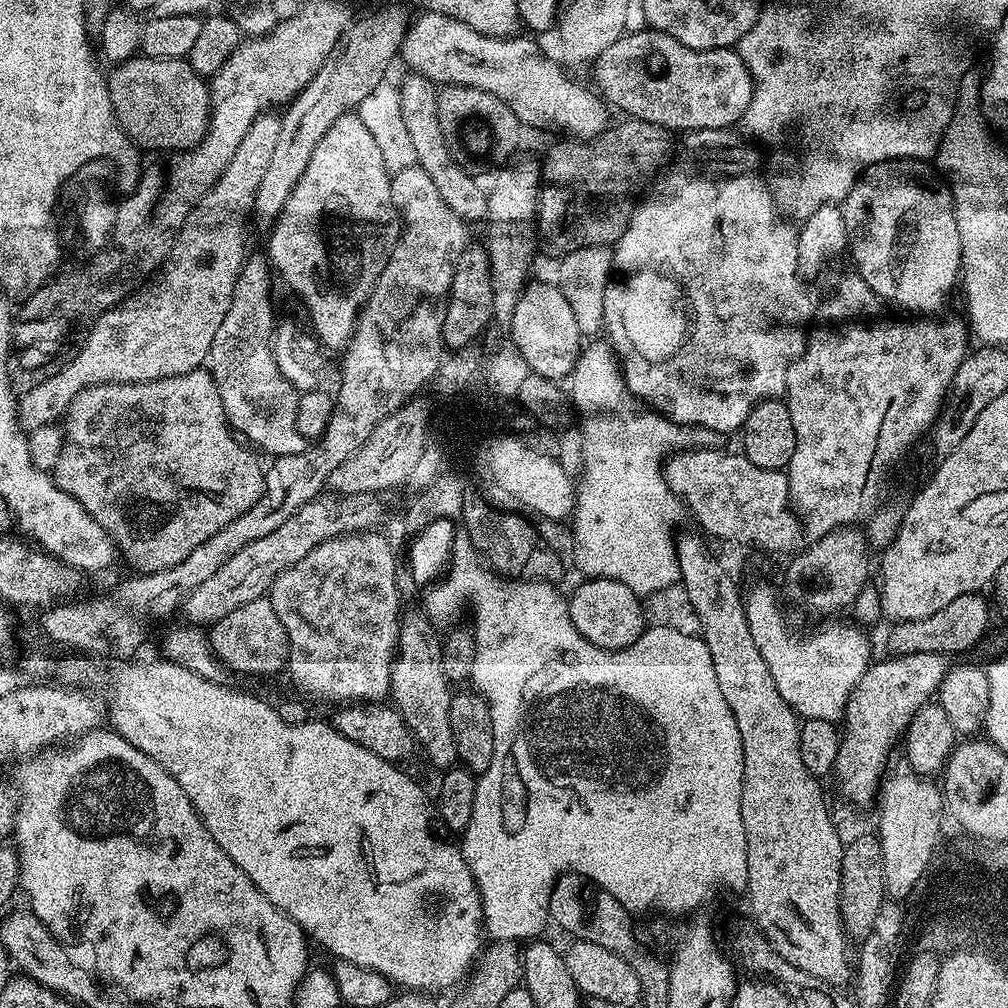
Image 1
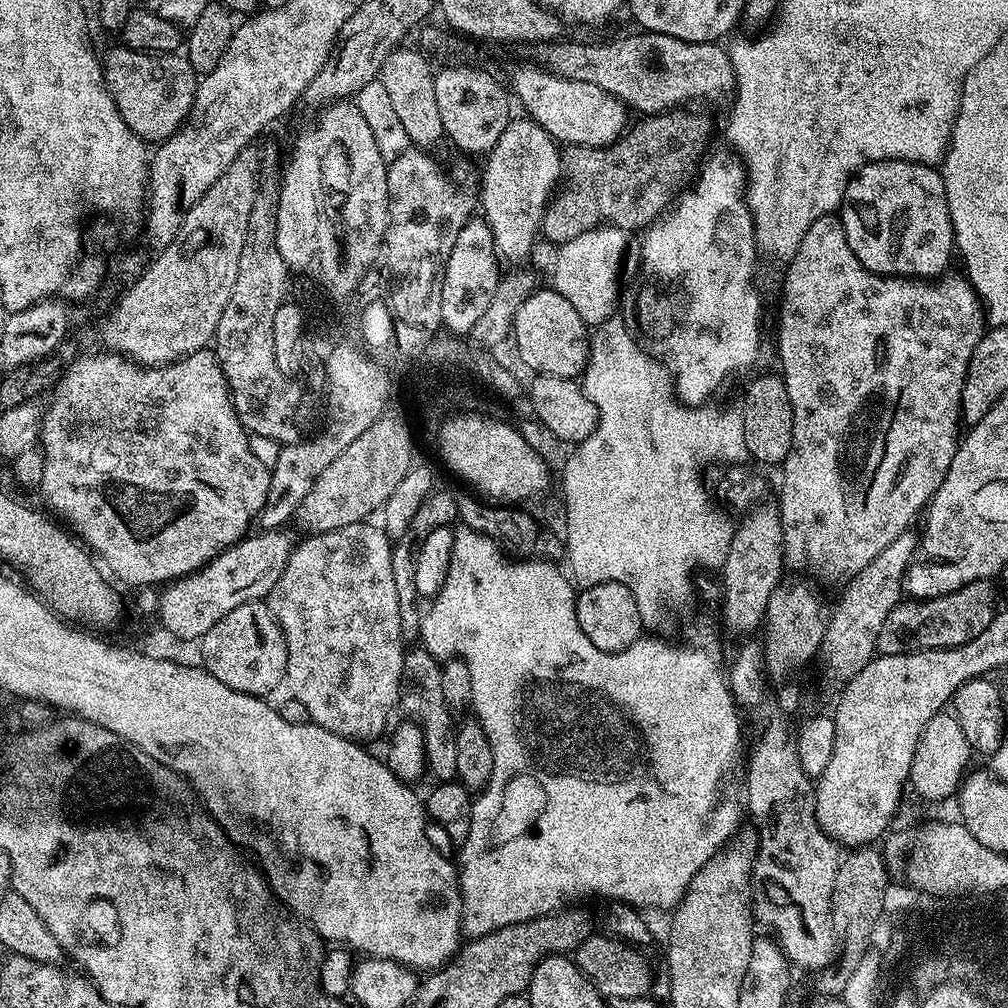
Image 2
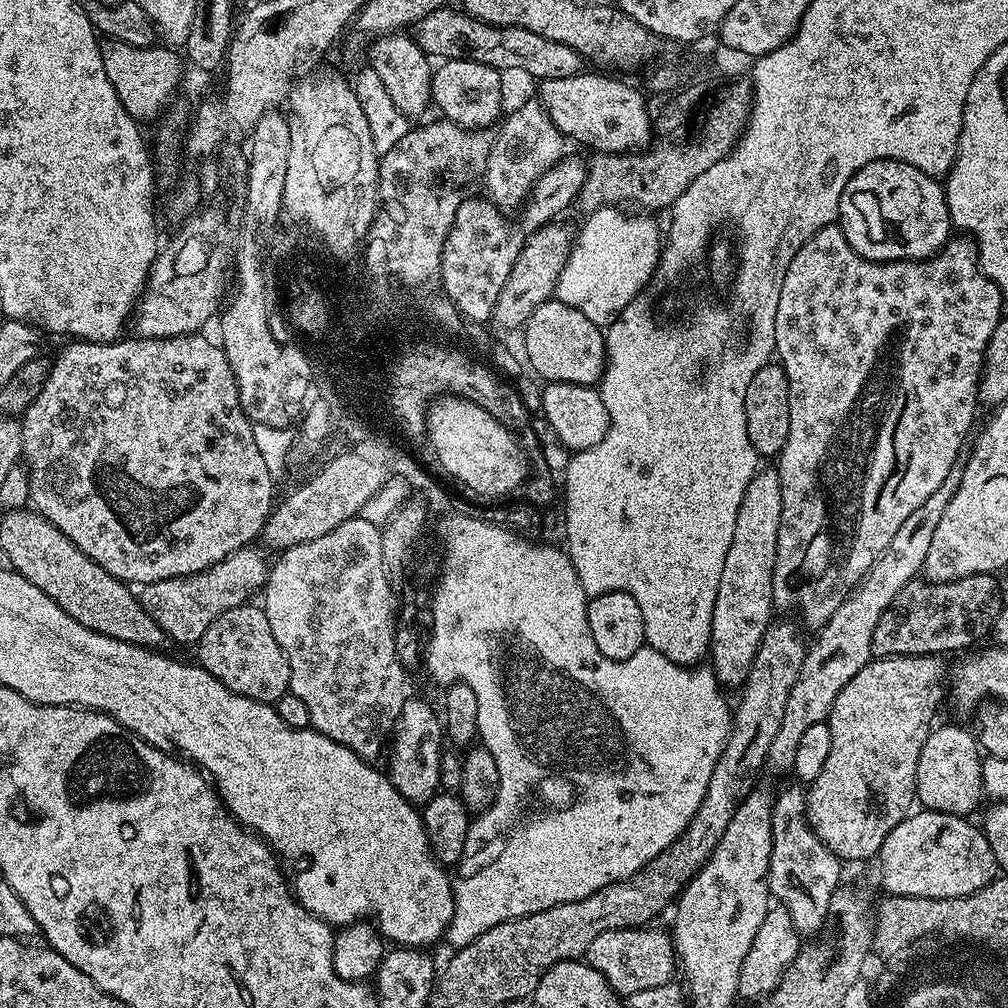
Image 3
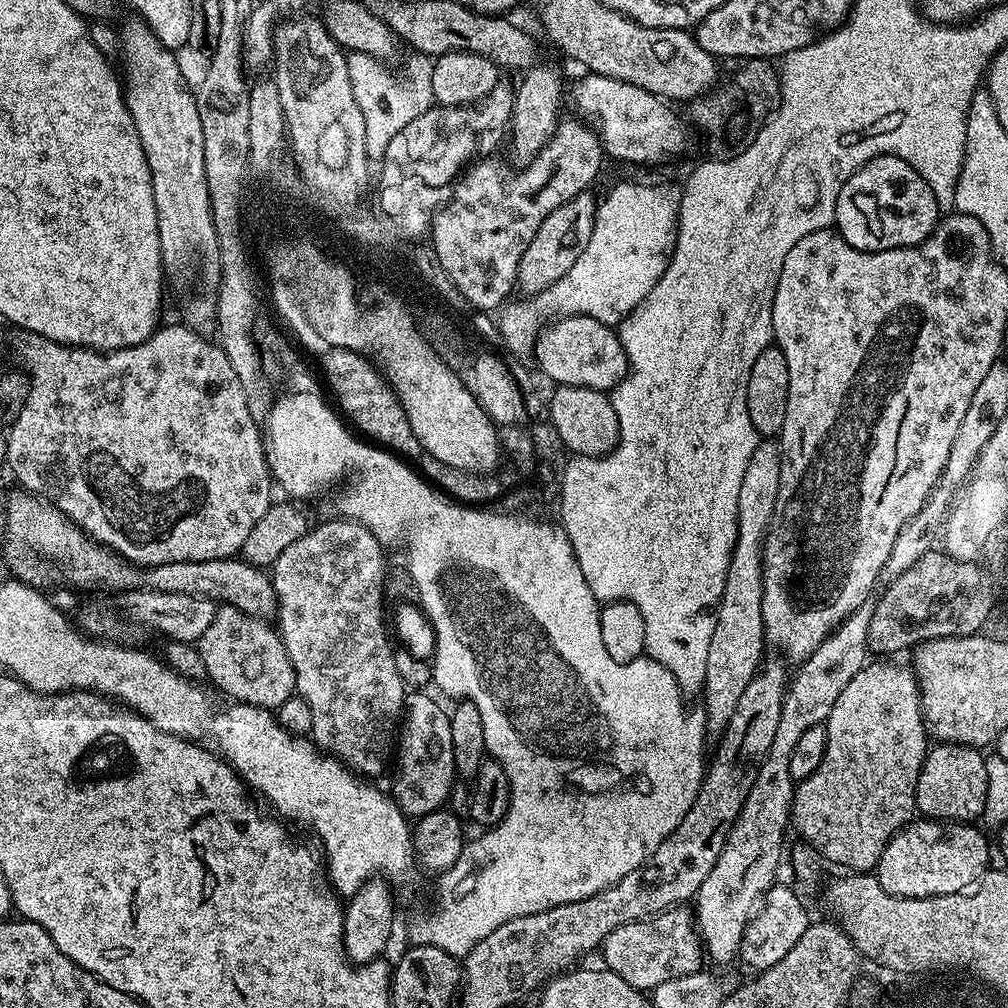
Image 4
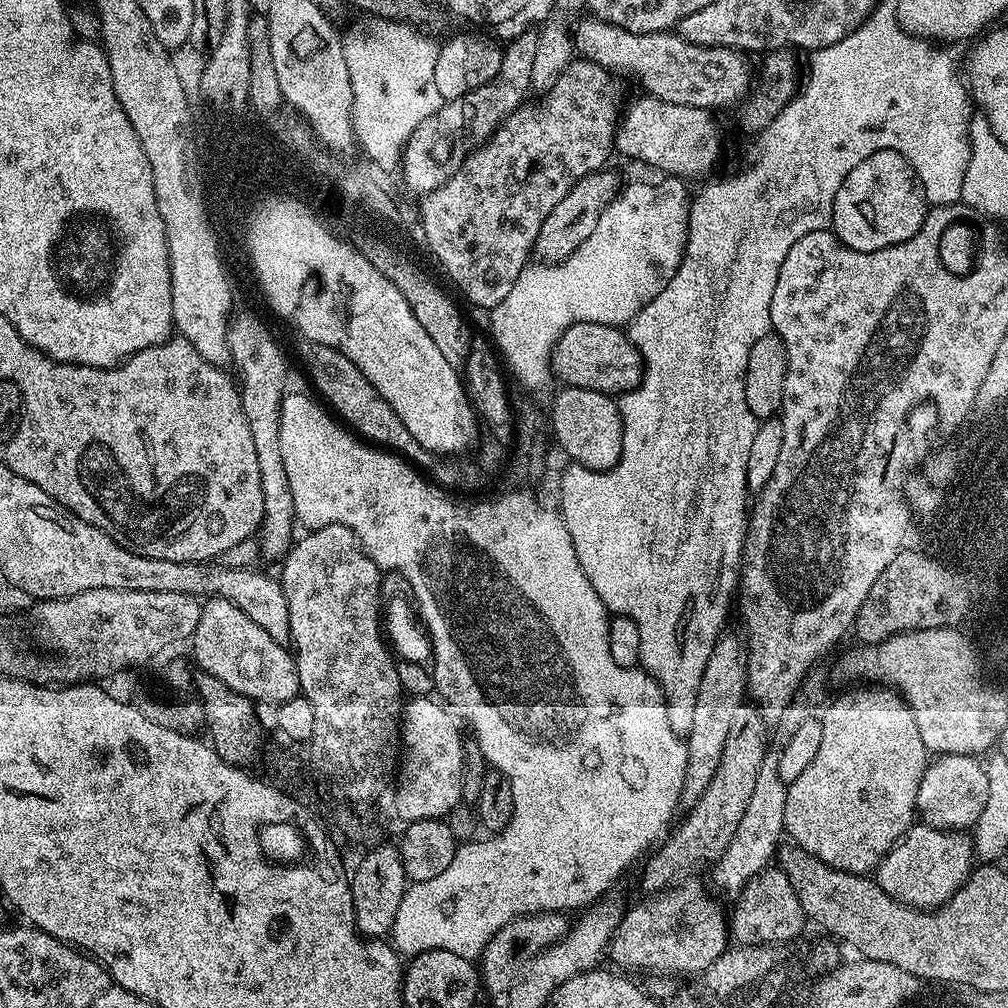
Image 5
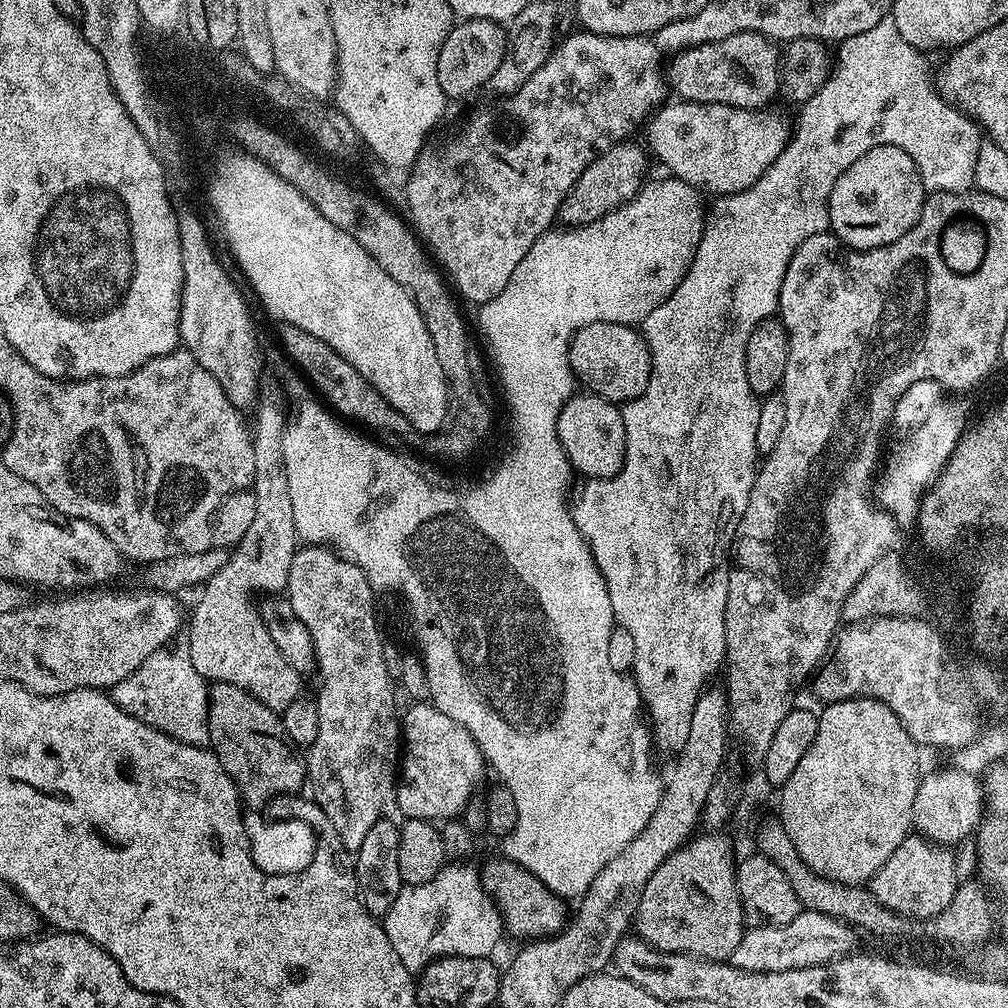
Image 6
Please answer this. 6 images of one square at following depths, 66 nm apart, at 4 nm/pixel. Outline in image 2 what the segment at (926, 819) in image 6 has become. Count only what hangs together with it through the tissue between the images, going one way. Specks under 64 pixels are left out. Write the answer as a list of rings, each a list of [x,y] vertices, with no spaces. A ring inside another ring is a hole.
[[[951,711],[939,712],[922,730],[918,744],[914,750],[914,758],[910,766],[910,788],[924,800],[948,800],[957,795],[960,781],[969,771],[968,759],[974,755],[974,749],[968,743],[966,734],[962,734],[962,726],[958,726],[956,717]]]

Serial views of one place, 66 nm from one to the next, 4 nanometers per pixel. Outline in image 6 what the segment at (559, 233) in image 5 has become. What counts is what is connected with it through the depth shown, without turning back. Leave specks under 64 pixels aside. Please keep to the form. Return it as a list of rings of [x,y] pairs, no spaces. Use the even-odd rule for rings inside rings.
[[[621,142],[612,145],[600,155],[594,157],[590,166],[582,170],[578,182],[566,194],[560,204],[558,220],[564,226],[579,226],[600,220],[607,212],[621,208],[628,200],[633,200],[645,183],[644,171],[648,168],[650,156],[643,147],[633,142]]]

